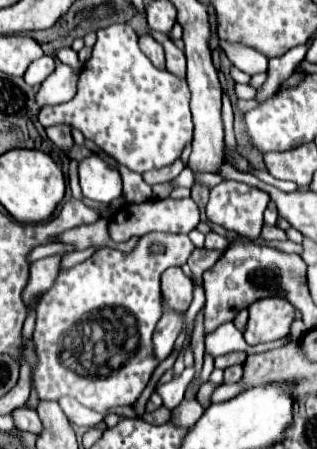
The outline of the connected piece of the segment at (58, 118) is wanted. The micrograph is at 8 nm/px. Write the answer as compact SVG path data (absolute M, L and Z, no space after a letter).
M112 24L108 28L100 28L96 36L98 40L92 48L92 56L82 66L76 96L70 102L42 108L38 114L40 124L44 128L48 128L50 124L68 124L78 128L84 134L84 138L92 140L116 162L128 166L138 174L172 164L180 158L184 146L192 142L194 134L190 116L190 90L186 80L170 74L168 70L154 68L152 62L140 52L138 36L128 24Z

